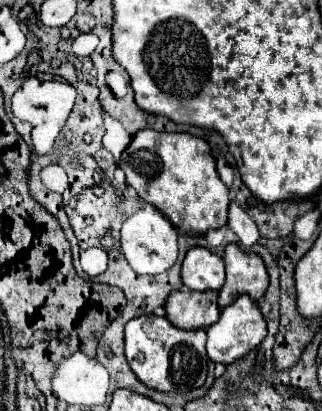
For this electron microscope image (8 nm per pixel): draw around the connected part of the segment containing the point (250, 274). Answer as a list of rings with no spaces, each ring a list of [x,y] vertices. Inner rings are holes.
[[[228,244],[224,252],[226,264],[226,284],[220,288],[218,304],[226,308],[240,294],[248,294],[254,302],[258,302],[268,288],[268,272],[264,270],[264,262],[254,252],[242,252],[238,244]]]

